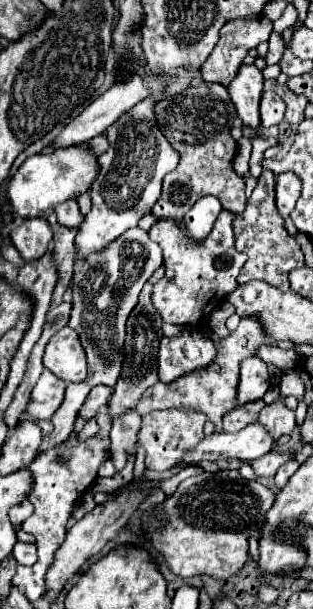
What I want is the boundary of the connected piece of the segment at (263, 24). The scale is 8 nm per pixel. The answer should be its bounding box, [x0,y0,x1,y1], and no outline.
[202,17,272,87]

